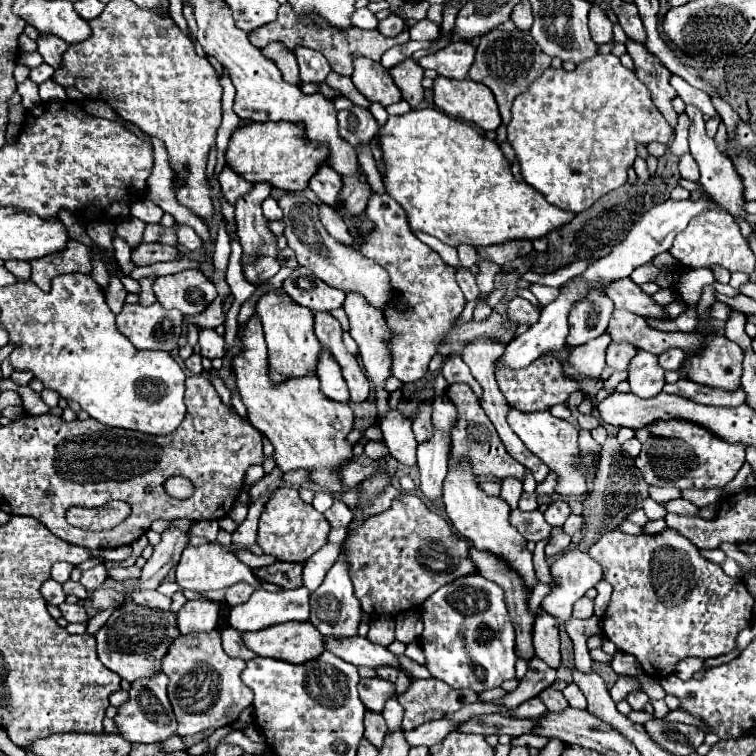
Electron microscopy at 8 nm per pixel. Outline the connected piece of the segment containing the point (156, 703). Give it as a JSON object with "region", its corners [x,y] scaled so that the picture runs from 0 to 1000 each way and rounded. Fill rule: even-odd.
{"region":[[[213,886],[197,897],[184,897],[173,905],[171,926],[155,937],[155,947],[149,950],[152,960],[157,963],[157,974],[163,974],[168,981],[197,984],[218,980],[234,971],[234,952],[218,915],[221,905],[221,892]]]}

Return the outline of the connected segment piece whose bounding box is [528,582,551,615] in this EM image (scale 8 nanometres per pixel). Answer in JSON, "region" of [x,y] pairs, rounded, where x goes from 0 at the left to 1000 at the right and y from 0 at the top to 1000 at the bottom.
{"region":[[[712,770],[710,775],[705,778],[702,790],[700,792],[700,808],[709,813],[710,812],[710,803],[713,803],[713,799],[716,798],[716,794],[721,790],[721,787],[726,786],[729,782],[729,776],[717,770]]]}

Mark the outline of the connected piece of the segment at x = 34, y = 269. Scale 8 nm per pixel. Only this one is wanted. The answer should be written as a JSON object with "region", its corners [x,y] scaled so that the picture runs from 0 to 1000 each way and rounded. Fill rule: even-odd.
{"region":[[[91,317],[89,325],[81,333],[73,333],[67,339],[46,341],[41,347],[41,370],[54,381],[65,384],[67,370],[78,362],[94,362],[94,360],[120,360],[120,339],[118,328],[102,317]]]}

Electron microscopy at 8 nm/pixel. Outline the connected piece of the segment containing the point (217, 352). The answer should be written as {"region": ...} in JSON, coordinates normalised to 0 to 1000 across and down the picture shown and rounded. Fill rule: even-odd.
{"region":[[[263,437],[263,458],[266,471],[271,474],[292,474],[298,466],[295,444],[290,444],[284,437]]]}

